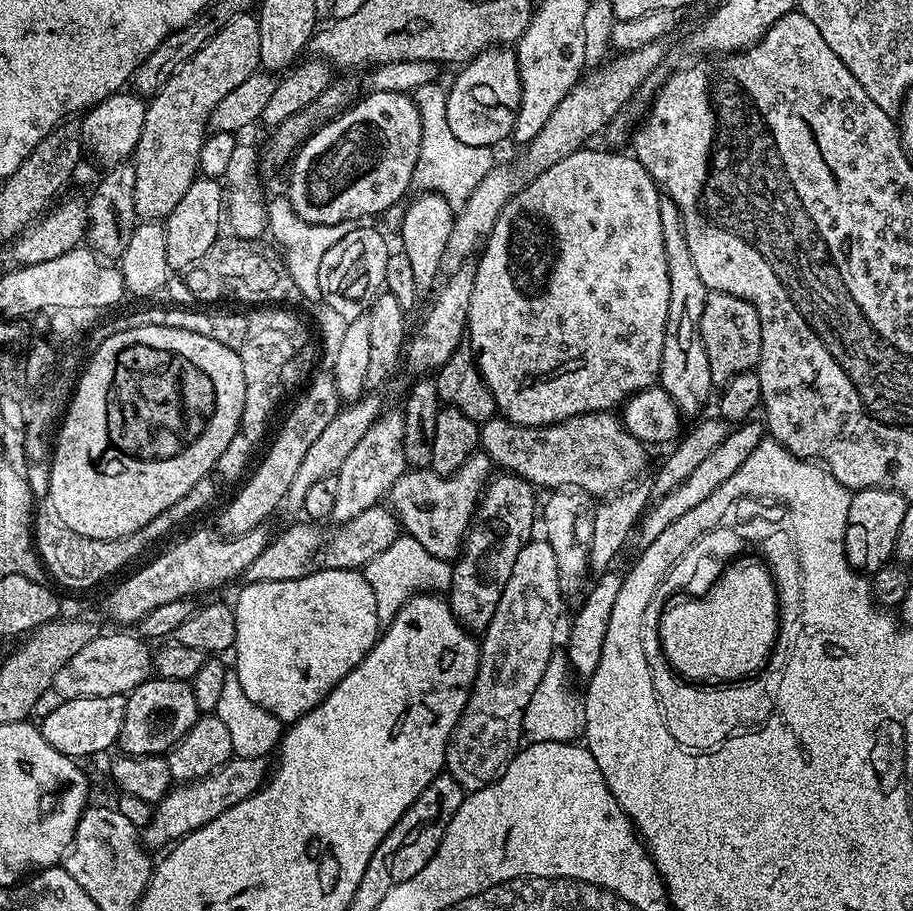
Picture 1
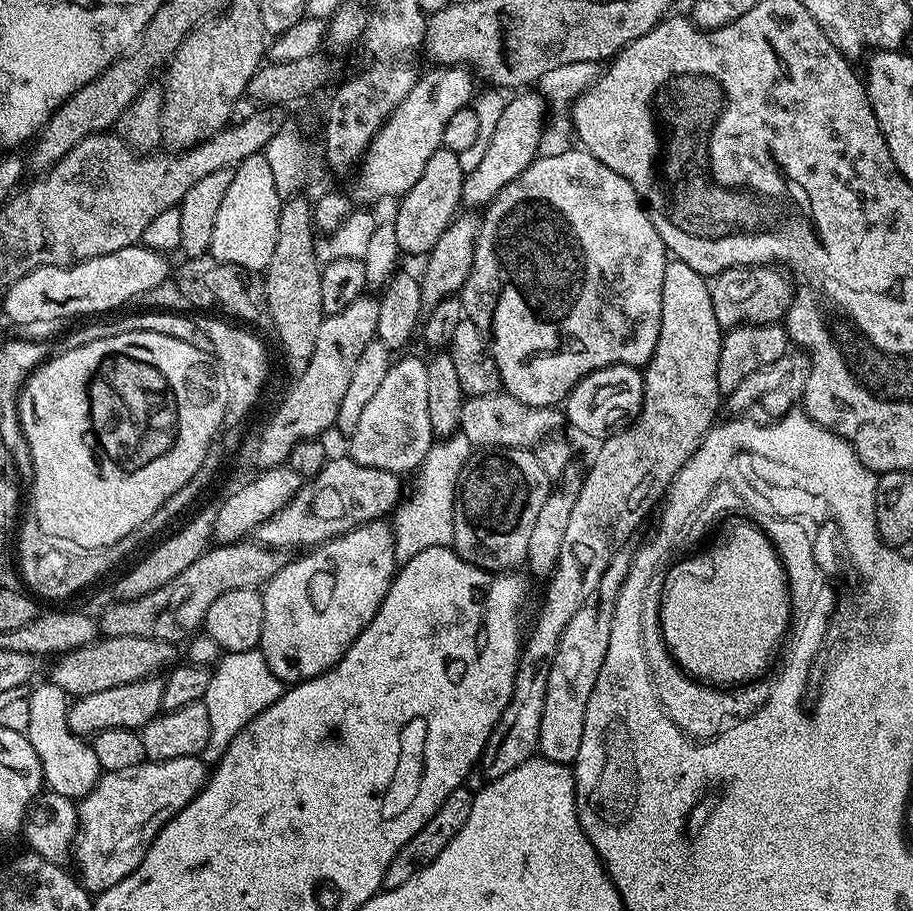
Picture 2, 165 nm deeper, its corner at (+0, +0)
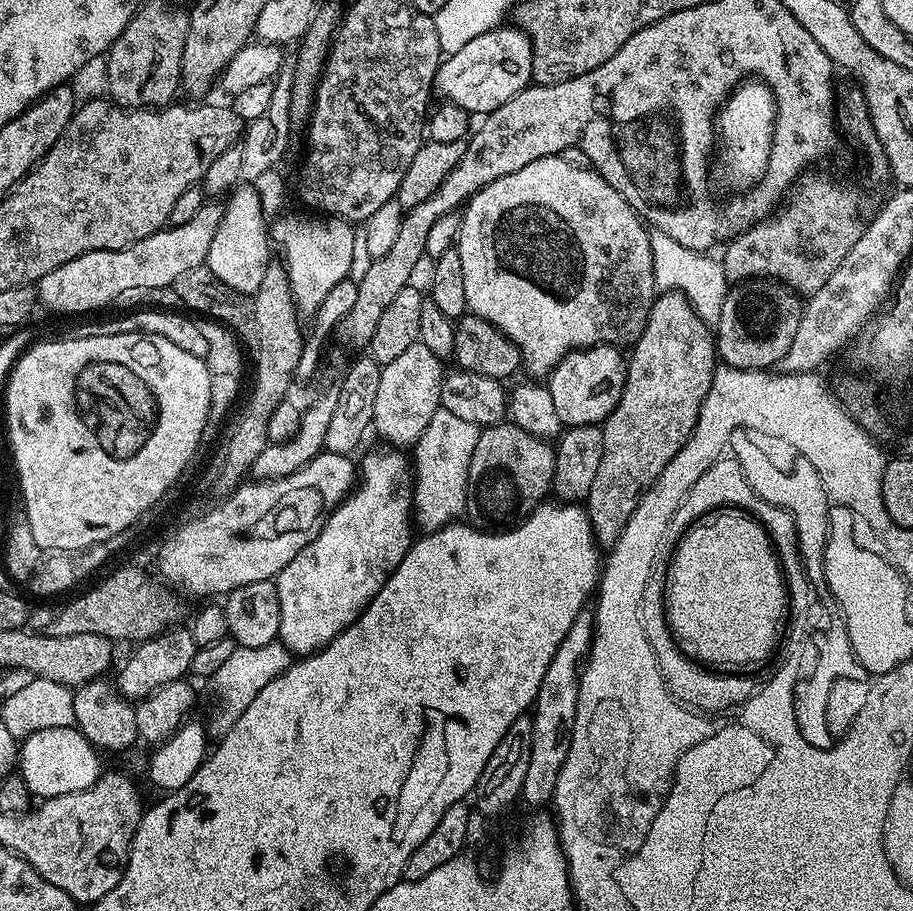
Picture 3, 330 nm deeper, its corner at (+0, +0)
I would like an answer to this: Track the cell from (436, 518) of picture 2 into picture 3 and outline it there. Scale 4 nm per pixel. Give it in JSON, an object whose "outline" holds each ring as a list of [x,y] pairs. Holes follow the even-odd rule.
{"outline":[[[441,407],[430,418],[430,426],[422,430],[422,438],[414,445],[412,485],[412,514],[415,527],[421,533],[437,532],[465,515],[470,458],[474,458],[474,446],[478,446],[480,434],[481,429],[474,422],[466,422]]]}

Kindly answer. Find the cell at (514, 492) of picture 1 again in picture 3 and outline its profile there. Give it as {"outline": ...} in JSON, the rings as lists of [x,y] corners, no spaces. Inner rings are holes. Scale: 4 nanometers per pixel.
{"outline":[[[511,422],[492,424],[481,431],[468,471],[466,516],[473,525],[504,530],[525,520],[552,492],[556,453],[553,445],[539,440]]]}

